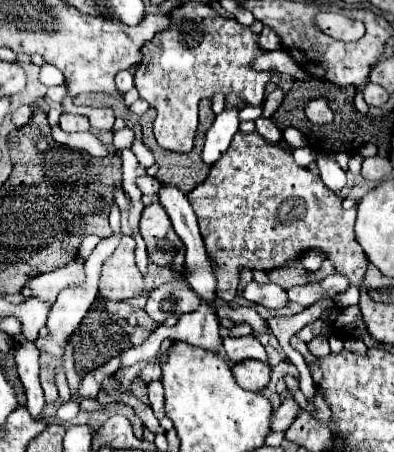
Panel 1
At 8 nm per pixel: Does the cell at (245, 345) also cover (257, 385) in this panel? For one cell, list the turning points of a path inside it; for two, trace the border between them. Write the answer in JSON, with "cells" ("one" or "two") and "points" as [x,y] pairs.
{"cells":"two","points":[[234,364],[236,364],[236,362],[242,362],[242,360],[249,359],[261,360],[262,362],[267,363]]}

